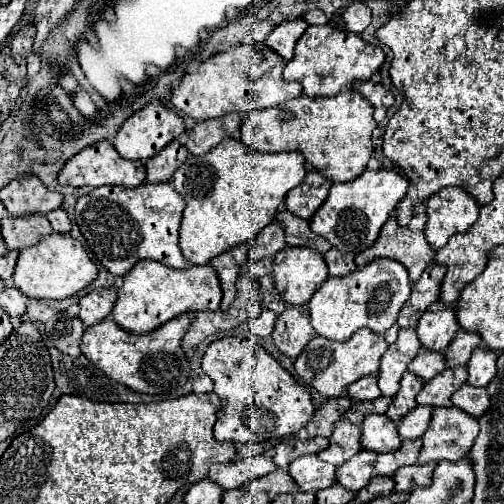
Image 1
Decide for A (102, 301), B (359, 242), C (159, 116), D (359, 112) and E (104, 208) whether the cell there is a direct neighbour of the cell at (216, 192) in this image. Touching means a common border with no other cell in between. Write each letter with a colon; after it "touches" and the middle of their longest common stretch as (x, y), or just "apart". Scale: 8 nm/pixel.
A: apart
B: apart
C: apart
D: touches (273, 152)
E: touches (180, 222)

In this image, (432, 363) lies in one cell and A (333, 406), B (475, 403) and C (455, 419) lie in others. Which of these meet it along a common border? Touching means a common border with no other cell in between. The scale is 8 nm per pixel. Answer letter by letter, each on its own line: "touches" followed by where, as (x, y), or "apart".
A: apart
B: apart
C: apart

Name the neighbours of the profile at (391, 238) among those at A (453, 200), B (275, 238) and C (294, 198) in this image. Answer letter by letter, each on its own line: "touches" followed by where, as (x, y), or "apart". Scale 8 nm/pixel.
A: touches (424, 229)
B: apart
C: apart

